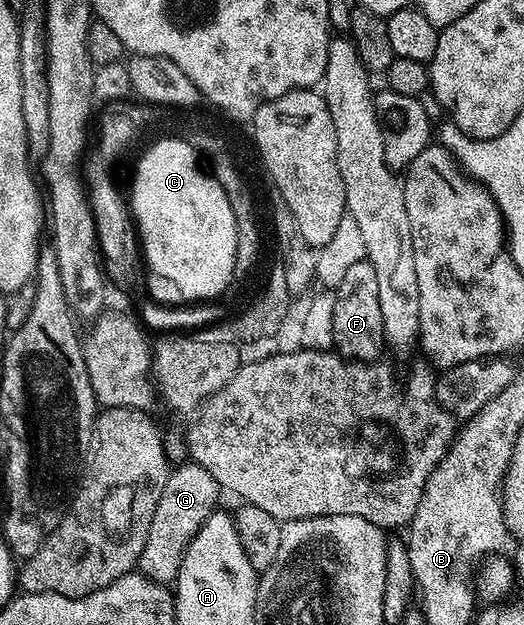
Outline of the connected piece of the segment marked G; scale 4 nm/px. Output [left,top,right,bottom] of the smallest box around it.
[138,462,218,586]

